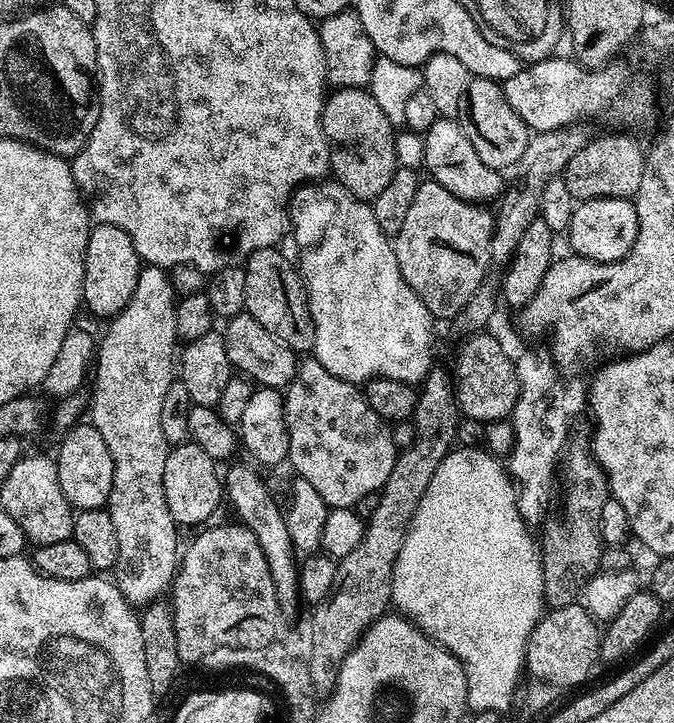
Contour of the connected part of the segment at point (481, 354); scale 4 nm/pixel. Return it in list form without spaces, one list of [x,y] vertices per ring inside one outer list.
[[[475,333],[467,337],[458,350],[454,383],[461,413],[468,419],[487,422],[511,417],[519,394],[515,361],[509,358],[501,342],[490,333]]]

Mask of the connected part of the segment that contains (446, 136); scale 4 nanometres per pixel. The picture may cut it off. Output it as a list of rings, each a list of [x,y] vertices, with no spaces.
[[[437,118],[427,132],[423,133],[426,154],[424,155],[424,168],[427,175],[437,180],[450,194],[463,200],[473,202],[495,201],[501,195],[501,173],[497,169],[486,166],[482,158],[470,146],[470,138],[466,138],[464,127],[456,118]]]

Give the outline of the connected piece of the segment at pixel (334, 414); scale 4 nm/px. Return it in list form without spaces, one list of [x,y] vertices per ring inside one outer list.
[[[306,358],[299,363],[296,376],[284,390],[283,397],[289,465],[292,464],[299,479],[308,482],[318,491],[329,508],[355,507],[366,494],[380,491],[384,487],[400,450],[393,440],[389,421],[374,413],[357,385],[335,378],[315,358]]]

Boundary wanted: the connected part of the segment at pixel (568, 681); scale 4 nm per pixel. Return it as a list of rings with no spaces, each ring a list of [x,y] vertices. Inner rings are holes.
[[[573,602],[545,611],[528,639],[528,649],[524,655],[527,675],[533,681],[554,685],[558,690],[579,689],[584,679],[592,672],[592,667],[600,660],[601,625],[588,613],[583,603]]]

